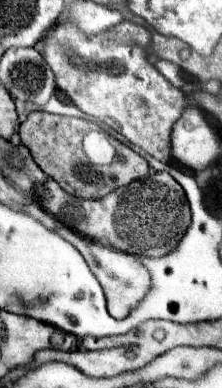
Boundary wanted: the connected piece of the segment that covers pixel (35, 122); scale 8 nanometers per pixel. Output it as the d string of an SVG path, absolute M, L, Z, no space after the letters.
M32 112L28 114L28 118L20 124L18 134L22 144L30 150L34 162L42 168L42 172L46 176L50 176L52 180L56 180L68 194L78 196L78 198L102 198L108 192L122 188L126 184L130 184L132 180L138 178L146 178L146 176L136 176L136 162L132 162L132 150L120 142L114 142L118 152L122 152L122 156L118 156L118 164L114 162L112 166L94 166L88 162L84 150L82 150L82 136L86 130L96 128L92 122L88 120L80 120L80 118L70 118L70 116L60 116L60 114L48 114L48 112Z

